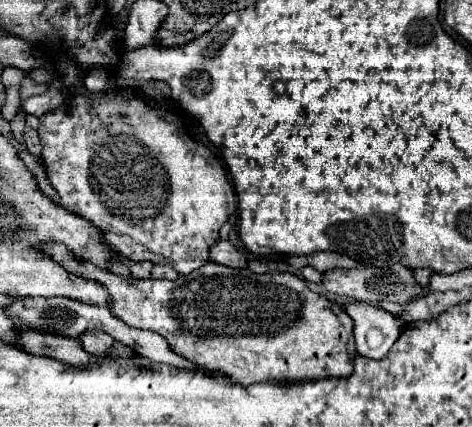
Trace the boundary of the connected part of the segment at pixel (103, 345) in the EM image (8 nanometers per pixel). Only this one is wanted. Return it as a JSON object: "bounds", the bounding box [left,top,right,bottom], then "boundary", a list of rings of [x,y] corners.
{"bounds":[81,330,115,356],"boundary":[[[87,330],[87,334],[81,336],[83,348],[95,356],[103,356],[113,344],[115,340],[109,334],[103,334],[101,330]]]}

